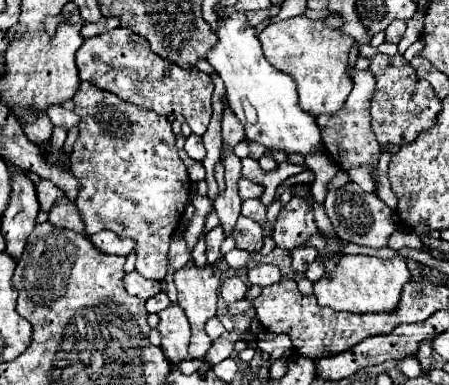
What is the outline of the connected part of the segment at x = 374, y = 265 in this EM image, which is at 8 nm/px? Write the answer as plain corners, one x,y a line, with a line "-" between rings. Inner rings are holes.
342,255
338,269
334,277
322,277
320,281
314,283
314,295
318,299
318,305
326,305
336,311
354,311
354,313
394,313
400,305
402,289
406,283
412,281
412,275
406,267
404,257
394,257
394,259
378,259
378,257
366,257
366,255

